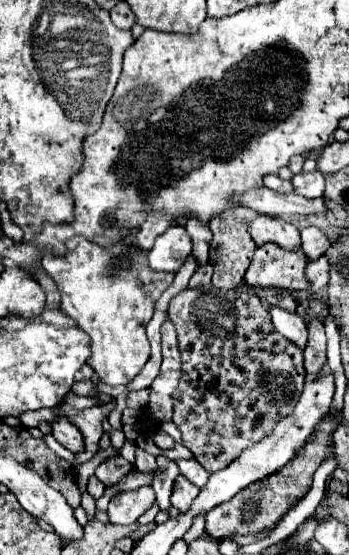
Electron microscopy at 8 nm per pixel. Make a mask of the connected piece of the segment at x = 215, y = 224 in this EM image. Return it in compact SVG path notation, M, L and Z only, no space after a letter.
M237 207L231 211L225 211L221 215L217 215L217 219L213 219L211 231L213 231L213 239L211 239L211 251L209 251L209 263L213 265L213 285L219 289L235 289L241 285L243 275L251 263L253 251L257 249L257 245L253 243L247 227L249 223L257 217L259 213L255 213L253 209L247 207Z

